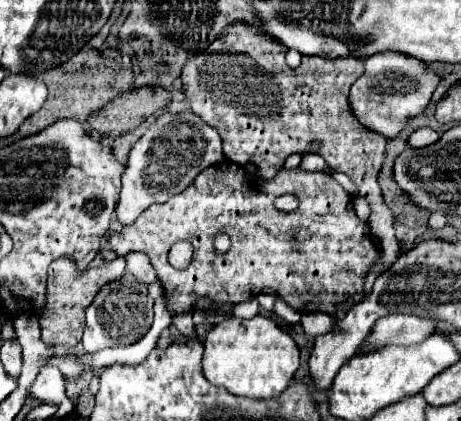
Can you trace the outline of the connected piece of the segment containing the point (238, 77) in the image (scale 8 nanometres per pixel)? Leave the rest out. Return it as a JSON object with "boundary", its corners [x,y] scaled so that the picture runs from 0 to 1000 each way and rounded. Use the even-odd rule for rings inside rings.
{"boundary":[[[503,55],[490,88],[477,88],[473,112],[464,112],[456,126],[421,131],[403,159],[395,164],[395,197],[399,197],[399,226],[412,240],[416,264],[438,278],[443,292],[464,302],[482,325],[482,354],[486,368],[499,382],[512,382],[529,392],[534,382],[547,382],[564,401],[568,425],[590,425],[616,392],[620,373],[633,363],[659,363],[677,340],[690,335],[694,368],[711,382],[711,392],[725,406],[751,411],[781,449],[781,468],[794,468],[807,496],[807,511],[798,520],[798,534],[807,544],[807,558],[824,577],[824,615],[794,658],[794,696],[807,691],[811,663],[842,639],[859,610],[868,606],[868,577],[855,558],[855,506],[837,492],[829,454],[820,444],[820,411],[833,387],[837,368],[837,330],[803,306],[794,306],[777,283],[768,278],[759,249],[755,249],[755,216],[764,197],[790,173],[790,145],[768,135],[742,135],[742,140],[707,140],[707,135],[659,135],[646,164],[633,164],[620,154],[620,112],[586,93],[581,83],[564,78],[555,64],[534,55]],[[512,107],[529,107],[521,121]]]}

